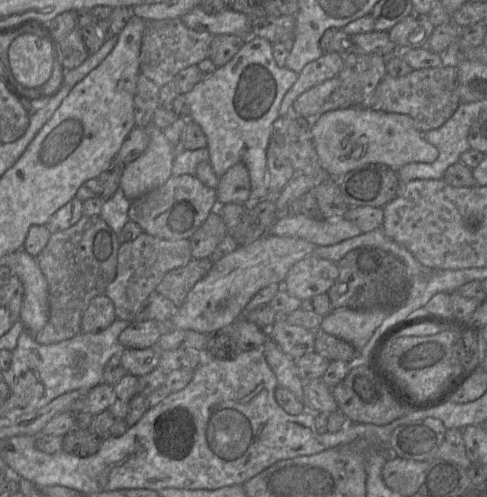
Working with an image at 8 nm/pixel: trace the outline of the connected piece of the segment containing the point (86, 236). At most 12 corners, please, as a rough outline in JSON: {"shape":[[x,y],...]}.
{"shape":[[99,216],[51,234],[41,345],[81,332],[117,273],[118,235]]}

